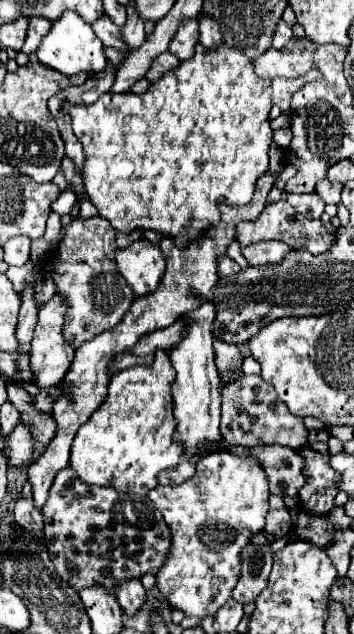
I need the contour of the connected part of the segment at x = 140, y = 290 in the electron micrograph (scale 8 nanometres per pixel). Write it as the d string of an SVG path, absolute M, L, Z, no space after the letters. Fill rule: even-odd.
M138 239L124 249L118 249L116 251L116 265L118 265L120 275L126 279L126 283L134 289L134 295L138 295L138 297L146 295L146 293L152 293L156 289L158 281L164 275L164 267L166 267L160 247L150 243L148 239Z

